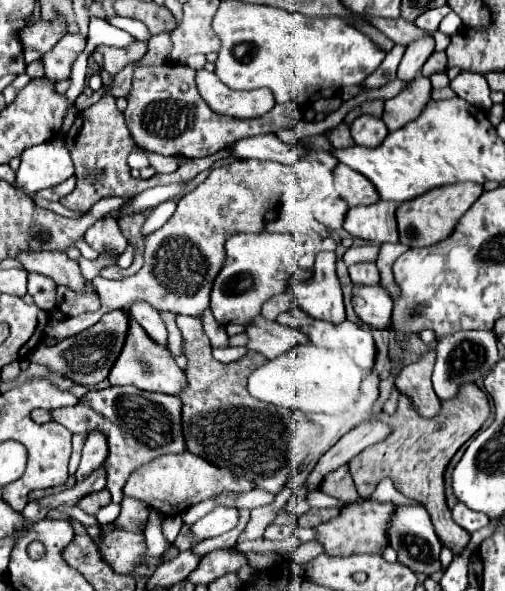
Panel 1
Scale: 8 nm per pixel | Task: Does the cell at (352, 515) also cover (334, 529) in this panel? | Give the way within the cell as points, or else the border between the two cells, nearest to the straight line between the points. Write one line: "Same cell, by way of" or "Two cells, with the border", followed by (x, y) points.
Same cell, by way of (343, 522)

